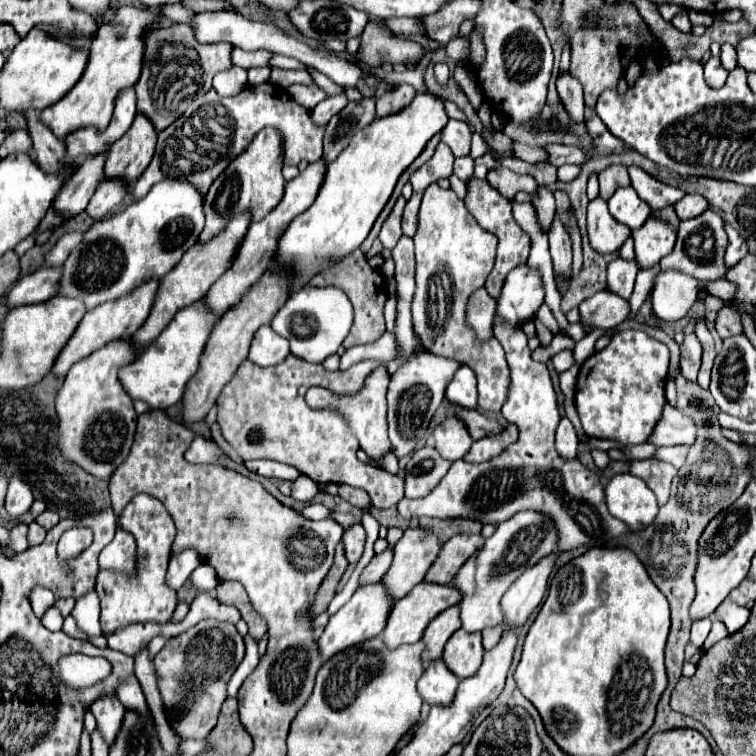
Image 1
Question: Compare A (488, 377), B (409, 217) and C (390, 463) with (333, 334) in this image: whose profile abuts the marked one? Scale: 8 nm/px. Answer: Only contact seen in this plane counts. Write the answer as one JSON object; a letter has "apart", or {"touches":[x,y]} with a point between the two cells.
{"A":"apart","B":"apart","C":"apart"}

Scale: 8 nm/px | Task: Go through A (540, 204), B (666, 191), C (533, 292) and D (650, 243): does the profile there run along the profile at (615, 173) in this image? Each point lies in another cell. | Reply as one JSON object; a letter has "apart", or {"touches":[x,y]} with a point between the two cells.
{"A":"apart","B":{"touches":[629,176]},"C":"apart","D":"apart"}

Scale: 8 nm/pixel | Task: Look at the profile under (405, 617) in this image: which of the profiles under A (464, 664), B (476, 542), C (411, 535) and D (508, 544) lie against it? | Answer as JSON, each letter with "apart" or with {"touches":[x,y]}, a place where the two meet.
{"A":"apart","B":{"touches":[438,583]},"C":{"touches":[410,590]},"D":{"touches":[460,591]}}

